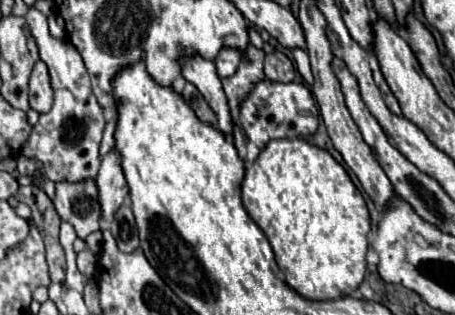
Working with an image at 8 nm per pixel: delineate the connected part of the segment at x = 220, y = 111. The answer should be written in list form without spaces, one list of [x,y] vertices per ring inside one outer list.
[[[196,53],[182,55],[178,61],[182,67],[184,79],[198,87],[198,91],[204,95],[208,105],[218,115],[218,129],[224,131],[226,135],[230,135],[232,133],[232,117],[228,111],[228,101],[226,101],[226,95],[222,91],[220,77],[216,75],[214,61],[208,61]]]

